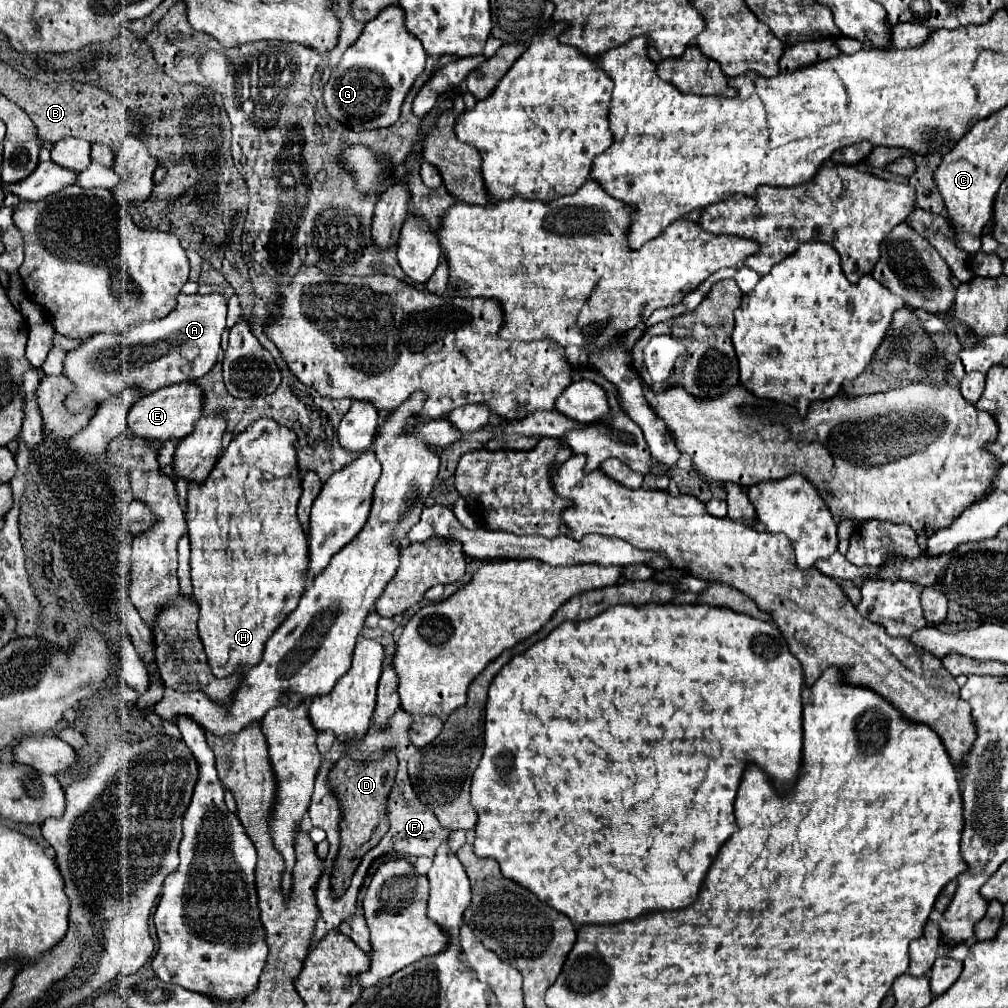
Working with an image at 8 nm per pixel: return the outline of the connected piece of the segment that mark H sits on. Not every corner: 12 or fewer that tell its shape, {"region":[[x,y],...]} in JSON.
{"region":[[261,416],[189,482],[199,638],[255,666],[305,590],[297,434]]}

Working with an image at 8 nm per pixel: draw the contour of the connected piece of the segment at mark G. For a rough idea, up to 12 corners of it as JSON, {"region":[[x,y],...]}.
{"region":[[401,6],[365,24],[325,84],[355,130],[395,124],[425,68]]}

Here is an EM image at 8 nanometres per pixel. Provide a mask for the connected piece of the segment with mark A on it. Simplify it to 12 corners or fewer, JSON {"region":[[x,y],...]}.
{"region":[[179,294],[165,318],[67,352],[79,412],[129,386],[205,376],[227,298]]}

